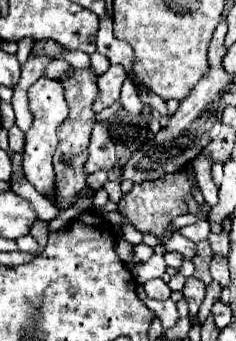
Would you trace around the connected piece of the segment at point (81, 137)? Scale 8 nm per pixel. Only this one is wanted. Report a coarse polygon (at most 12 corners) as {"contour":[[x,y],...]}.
{"contour":[[96,73],[60,77],[70,109],[54,153],[56,195],[72,205],[86,187],[84,163],[96,123]]}

